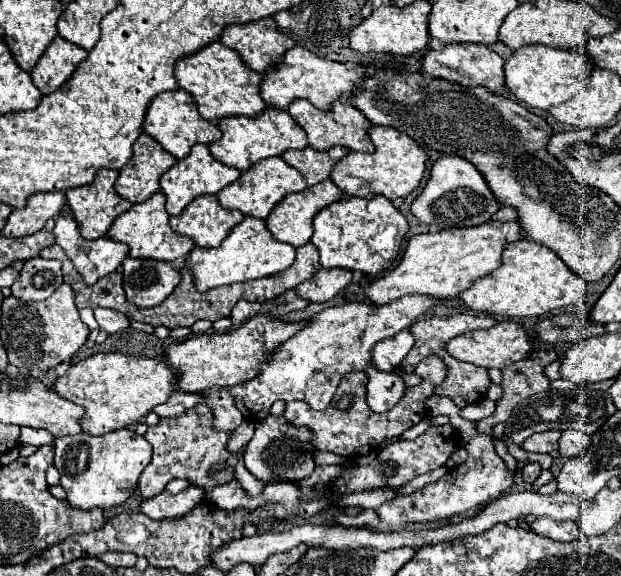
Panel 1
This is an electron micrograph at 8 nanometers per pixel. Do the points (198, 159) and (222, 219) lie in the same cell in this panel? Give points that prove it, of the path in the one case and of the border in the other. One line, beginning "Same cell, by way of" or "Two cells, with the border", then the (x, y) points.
Two cells, with the border (170, 217), (181, 214), (199, 196), (216, 195)

